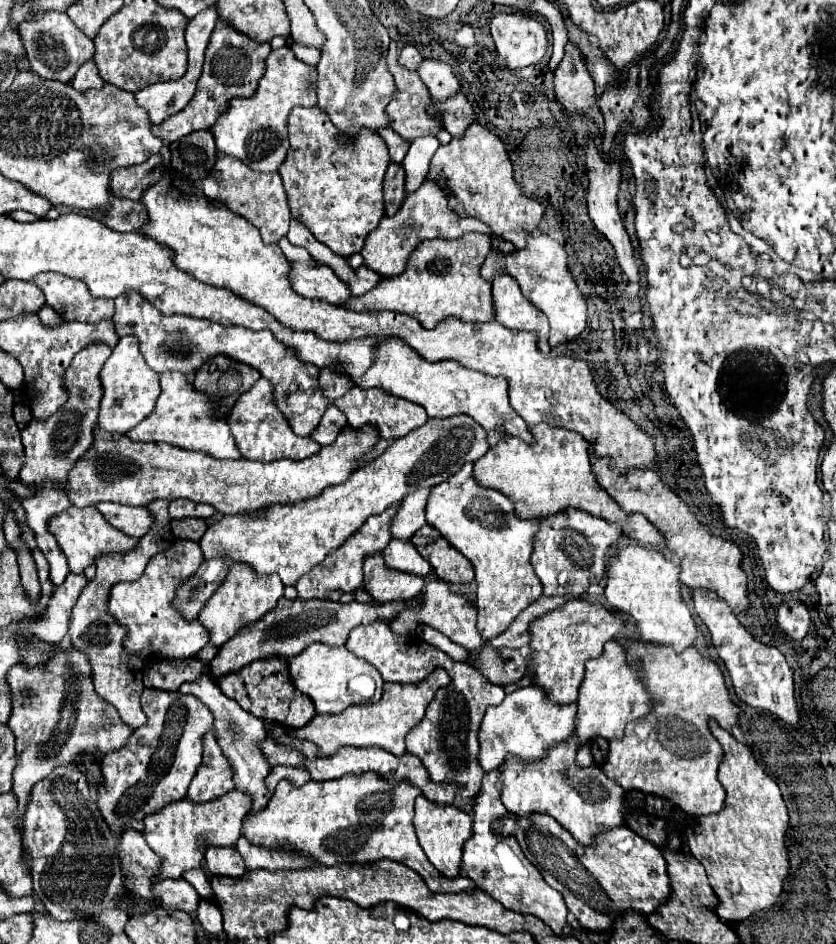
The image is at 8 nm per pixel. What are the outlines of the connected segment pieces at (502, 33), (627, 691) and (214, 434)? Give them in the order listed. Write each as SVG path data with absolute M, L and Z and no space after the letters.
M499 13L493 17L491 35L497 47L497 55L509 69L537 65L547 51L545 27L521 13Z
M607 641L603 653L597 659L589 659L585 665L585 679L579 687L579 701L577 701L577 719L575 719L575 735L579 737L577 761L579 765L591 765L591 741L595 737L603 737L607 741L621 739L623 729L629 721L645 717L651 711L651 699L645 691L643 683L635 675L625 661L625 649L617 641Z
M163 373L161 379L161 395L157 399L157 405L151 415L147 415L139 425L127 431L129 439L135 441L163 441L171 443L175 447L191 449L191 451L203 451L211 453L219 459L239 459L239 451L235 447L233 435L229 431L229 425L225 423L225 417L211 417L211 401L207 401L205 393L195 391L191 377L181 373Z

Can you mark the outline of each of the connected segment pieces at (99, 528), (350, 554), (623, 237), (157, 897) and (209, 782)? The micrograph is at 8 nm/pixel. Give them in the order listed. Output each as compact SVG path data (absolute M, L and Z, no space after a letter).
M71 505L67 511L59 513L59 517L53 517L47 527L49 527L49 533L55 537L57 545L61 547L61 551L65 553L69 571L73 571L73 573L83 573L83 569L87 565L91 565L95 555L99 555L99 553L127 553L137 543L137 537L129 537L129 535L113 529L113 525L109 521L105 521L103 515L95 507L75 509L75 505Z
M399 503L385 509L379 517L369 517L363 523L363 529L359 529L359 533L355 533L355 537L349 537L339 549L335 549L335 553L331 553L331 557L327 557L327 561L323 561L323 565L315 565L315 569L311 569L311 573L305 573L303 577L299 577L299 585L295 585L297 595L301 599L339 601L343 593L351 593L359 585L363 585L363 561L367 555L383 551L385 545L391 541L389 521L395 515L397 507L399 507Z
M587 143L585 147L585 153L587 153L587 169L589 169L589 191L587 191L587 205L589 205L589 217L593 221L593 225L597 227L597 231L613 245L615 249L615 257L617 257L617 263L621 265L623 269L623 275L627 277L627 285L631 283L639 283L639 265L635 261L635 251L633 251L633 245L629 241L629 235L623 227L623 221L619 217L619 211L617 211L617 191L619 191L619 177L621 177L621 171L617 165L609 165L605 163L601 157L599 157L599 151L593 143Z
M165 879L161 883L155 883L151 891L153 891L153 899L149 905L165 911L181 909L193 913L199 903L197 891L185 879Z
M207 733L203 741L203 761L189 785L187 797L195 803L203 803L225 795L231 789L235 789L231 767L227 765L227 759L223 757L213 733Z

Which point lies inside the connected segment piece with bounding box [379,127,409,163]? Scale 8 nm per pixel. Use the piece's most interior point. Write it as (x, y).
(397, 147)

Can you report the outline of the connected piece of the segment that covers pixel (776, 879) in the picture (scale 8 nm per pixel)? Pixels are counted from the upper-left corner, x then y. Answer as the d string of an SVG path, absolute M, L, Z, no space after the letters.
M709 721L709 729L713 737L719 743L723 743L723 761L719 765L719 781L727 793L725 807L723 811L719 811L719 815L693 817L691 827L685 829L685 833L687 833L687 843L693 857L699 859L699 863L705 867L707 879L711 881L711 889L715 889L715 895L719 897L719 909L715 909L715 913L719 913L723 921L733 923L733 921L743 921L751 913L771 907L777 901L783 887L783 879L787 877L787 871L789 871L787 849L783 843L789 815L787 815L787 807L781 797L779 785L759 767L751 749L745 743L737 741L727 729L723 731L723 727L717 721Z

